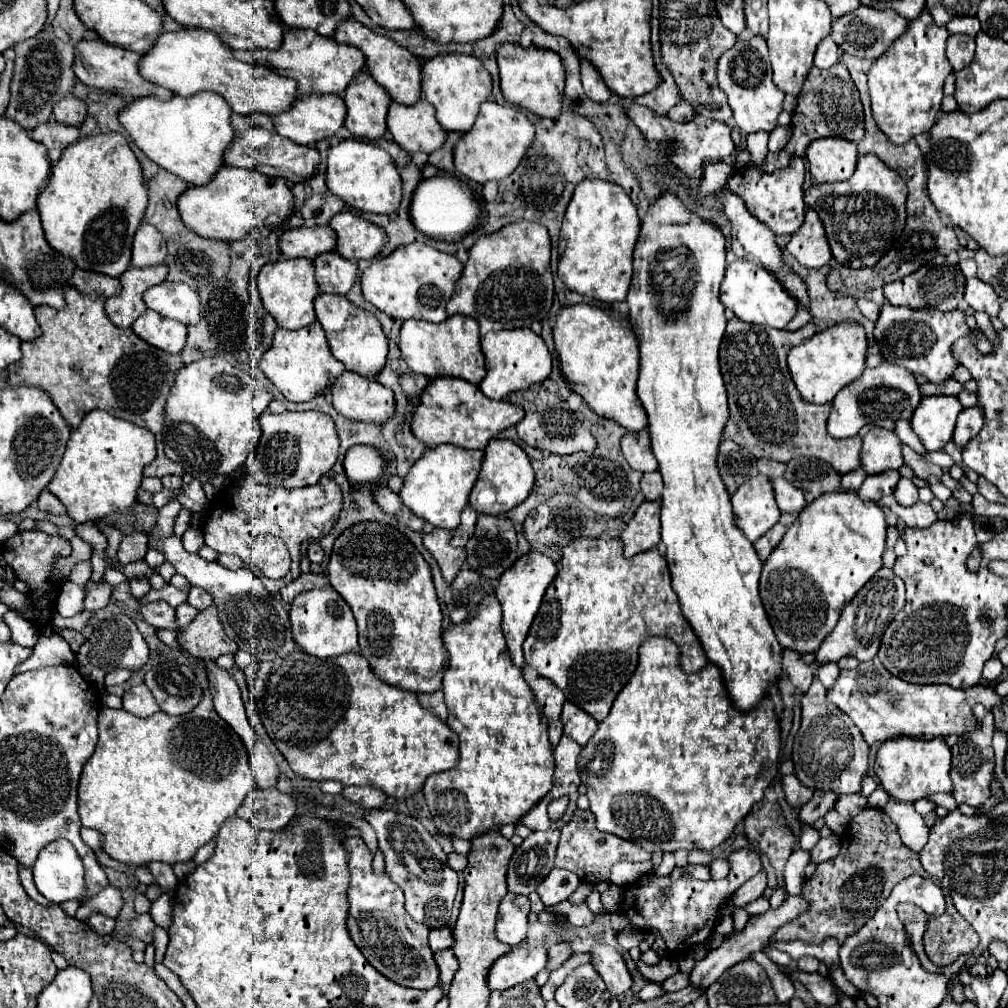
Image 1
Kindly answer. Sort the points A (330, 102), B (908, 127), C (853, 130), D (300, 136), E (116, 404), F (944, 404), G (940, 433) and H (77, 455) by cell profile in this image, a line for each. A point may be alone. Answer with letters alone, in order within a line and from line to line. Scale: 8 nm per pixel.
A D
B
C
E
F G
H

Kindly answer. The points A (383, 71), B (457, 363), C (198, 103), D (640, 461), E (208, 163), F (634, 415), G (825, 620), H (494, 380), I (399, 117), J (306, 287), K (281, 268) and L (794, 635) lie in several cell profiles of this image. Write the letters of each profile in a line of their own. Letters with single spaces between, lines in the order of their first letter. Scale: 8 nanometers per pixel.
A
B
C E
D
F
G L
H
I
J K

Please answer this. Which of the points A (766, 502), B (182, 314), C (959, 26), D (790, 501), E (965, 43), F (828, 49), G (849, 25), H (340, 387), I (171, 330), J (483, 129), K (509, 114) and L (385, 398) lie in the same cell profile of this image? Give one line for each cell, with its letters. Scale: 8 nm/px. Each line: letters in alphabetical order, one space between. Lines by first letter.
A
B
C
D
E
F
G
H L
I
J K

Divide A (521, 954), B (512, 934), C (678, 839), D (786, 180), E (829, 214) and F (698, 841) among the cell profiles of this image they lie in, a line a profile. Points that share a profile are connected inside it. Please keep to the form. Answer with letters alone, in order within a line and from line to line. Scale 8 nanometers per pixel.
A
B
C F
D
E

